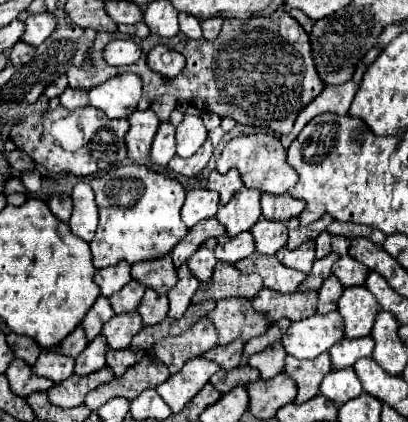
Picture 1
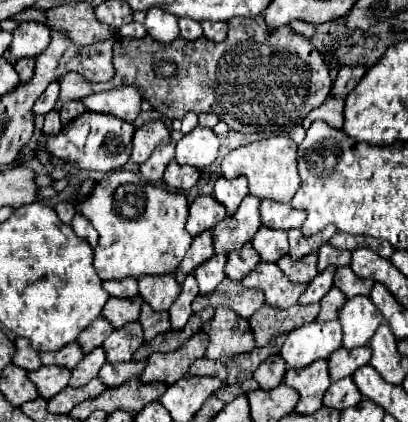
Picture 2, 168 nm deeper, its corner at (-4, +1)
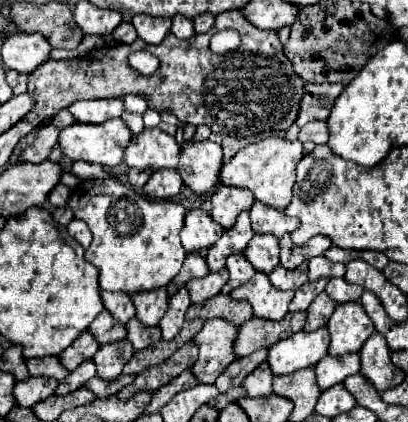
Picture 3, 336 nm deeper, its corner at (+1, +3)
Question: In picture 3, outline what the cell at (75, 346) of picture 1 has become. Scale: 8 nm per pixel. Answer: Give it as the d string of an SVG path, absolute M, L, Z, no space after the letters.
M43 356L43 358L31 358L27 360L27 368L31 376L49 376L55 380L63 380L69 370L63 368L59 356Z

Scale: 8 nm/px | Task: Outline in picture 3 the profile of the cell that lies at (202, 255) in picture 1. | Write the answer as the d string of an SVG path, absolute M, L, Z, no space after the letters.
M221 268L219 272L209 272L203 278L193 278L187 282L187 290L191 294L191 302L193 304L201 304L205 300L209 300L211 296L219 294L223 284L229 280L229 272L225 268Z

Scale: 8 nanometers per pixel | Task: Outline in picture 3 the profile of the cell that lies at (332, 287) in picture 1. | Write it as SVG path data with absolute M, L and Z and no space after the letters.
M321 292L313 302L311 306L307 308L307 322L305 322L305 328L303 330L317 330L321 326L327 324L329 316L333 314L335 310L335 302L327 296L327 292Z

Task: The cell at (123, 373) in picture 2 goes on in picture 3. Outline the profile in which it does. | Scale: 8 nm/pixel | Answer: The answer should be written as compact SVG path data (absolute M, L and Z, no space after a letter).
M93 376L85 386L89 390L93 390L97 398L107 398L107 396L117 394L123 388L123 382L119 378L117 380L103 380L101 376Z

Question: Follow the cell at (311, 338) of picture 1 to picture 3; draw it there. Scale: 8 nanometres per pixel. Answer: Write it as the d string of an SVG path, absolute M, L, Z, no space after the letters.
M323 326L315 332L295 332L279 344L269 348L267 362L271 364L273 374L291 374L301 368L315 366L323 356L327 356L329 348L329 330Z

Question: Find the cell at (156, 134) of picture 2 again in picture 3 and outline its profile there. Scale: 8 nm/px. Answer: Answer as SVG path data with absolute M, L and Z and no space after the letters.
M159 126L143 128L143 132L135 134L125 148L125 164L129 168L177 168L177 156L179 156L179 144L173 136L163 132Z

